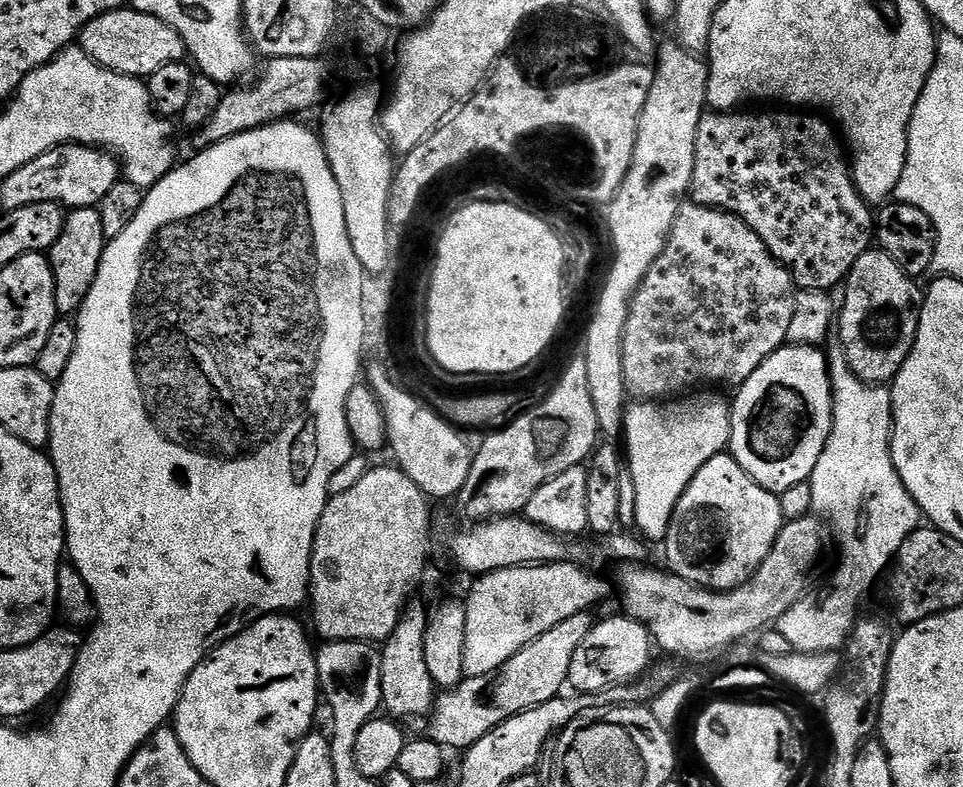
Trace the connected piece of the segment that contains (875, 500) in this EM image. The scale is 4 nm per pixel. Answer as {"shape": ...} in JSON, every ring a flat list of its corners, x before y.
{"shape":[[839,346,833,348,828,365,828,375,832,378,832,429,822,450,822,458,818,458,818,466,814,466,810,485,812,507,826,521,831,535,832,532,836,535,840,557,836,560,832,577,825,584,817,583,814,590,805,592,804,597,794,606,790,606,790,610,786,610,786,614,782,614,782,618,774,625,778,634,786,638,791,651,806,655,818,655,820,652,839,653,847,645,848,638,852,635,852,625,858,619,856,606,860,599,875,586,876,579,884,571,885,575,893,567,902,550,902,542,906,542,906,538,910,538,910,534,914,534,922,524,921,510,906,490,902,478,898,478,892,461,894,441,891,391,884,386,864,384,848,368,844,349]]}

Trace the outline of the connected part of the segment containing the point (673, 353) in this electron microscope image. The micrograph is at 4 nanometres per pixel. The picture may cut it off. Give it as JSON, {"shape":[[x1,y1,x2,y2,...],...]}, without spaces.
{"shape":[[691,202,681,204,662,254,658,254,654,266,650,266,646,278,640,283,640,289,628,306,626,330,622,334,622,374,626,378,629,397,640,402,664,402,669,398,703,389,700,388,703,384,744,384,746,378,750,378,750,374,754,374,754,370,762,366,765,358,785,347,790,318,794,318,797,291,794,278,773,258,770,250,766,250,762,238,758,238,758,234,754,234,754,230,750,230,750,226,746,226,746,222,738,219,733,212,721,212,719,208,707,208]]}

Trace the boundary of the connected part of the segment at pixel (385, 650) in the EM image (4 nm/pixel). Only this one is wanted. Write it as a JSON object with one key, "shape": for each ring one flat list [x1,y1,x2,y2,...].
{"shape":[[413,598,404,605,398,618,398,626,394,626,394,634,384,641,381,651,381,702,382,708,389,717,405,722,411,716,427,717,436,703,438,689,430,678,430,670,426,670,426,626,429,609,419,598]]}

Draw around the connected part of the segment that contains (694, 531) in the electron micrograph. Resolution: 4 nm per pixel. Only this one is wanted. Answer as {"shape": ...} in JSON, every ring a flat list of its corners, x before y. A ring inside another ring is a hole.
{"shape":[[727,451,717,454,694,474,690,486,682,494,678,506,672,515,668,537,662,541,662,548,668,551,667,567,675,575,689,580,699,588,710,588,714,592,729,592,745,584,758,571,762,562,766,562,766,554,774,546,778,534,784,529,785,518,780,505,780,496,768,492,746,470,738,466,738,462]]}

